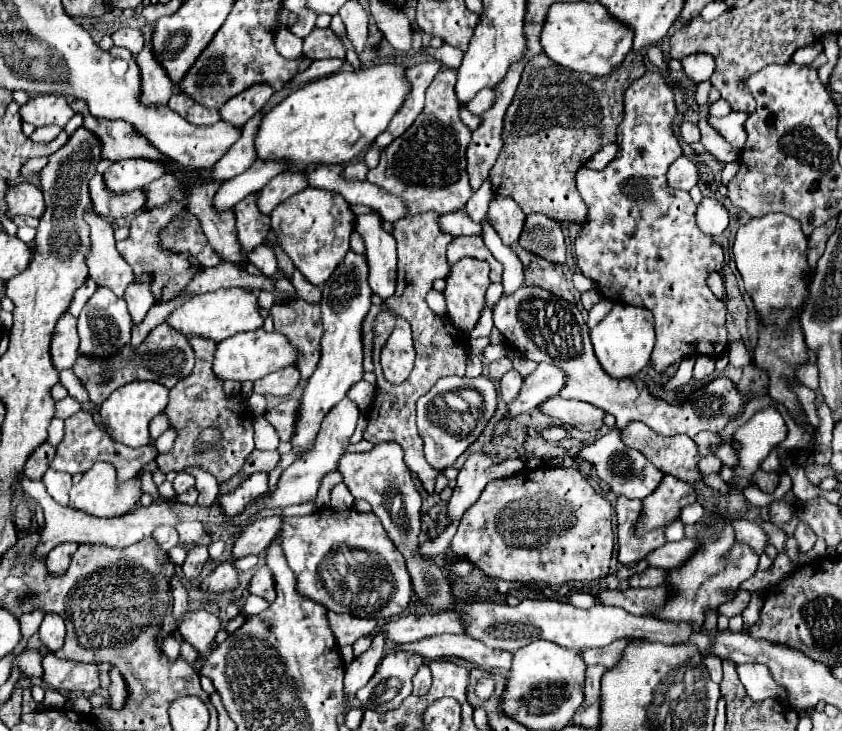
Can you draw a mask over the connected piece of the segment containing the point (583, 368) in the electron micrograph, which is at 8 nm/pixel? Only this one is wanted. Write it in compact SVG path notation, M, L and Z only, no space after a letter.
M520 287L514 295L510 297L500 297L500 301L494 307L494 325L496 329L506 337L506 341L516 347L524 357L536 361L536 363L552 363L556 367L562 367L568 375L566 387L560 391L562 399L576 399L576 401L586 401L590 405L600 407L602 411L610 413L616 417L616 423L620 425L620 429L624 429L626 423L630 421L642 421L646 423L650 429L662 433L662 435L678 435L684 433L688 437L696 437L700 431L708 429L708 417L736 417L740 415L744 409L744 405L748 401L754 399L752 393L744 393L740 391L728 377L716 377L706 385L696 387L690 395L682 397L678 403L668 403L666 399L654 397L650 395L646 383L642 383L642 379L610 379L610 375L606 375L606 371L602 371L602 367L598 367L598 359L594 359L594 351L592 351L592 343L590 343L590 335L588 335L588 325L582 319L582 313L578 311L578 307L574 303L568 303L540 287Z

